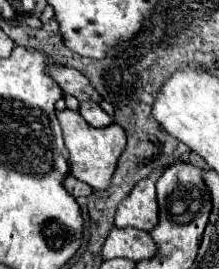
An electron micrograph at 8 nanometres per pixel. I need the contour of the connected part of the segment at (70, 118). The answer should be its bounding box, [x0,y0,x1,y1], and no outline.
[57,109,127,189]

